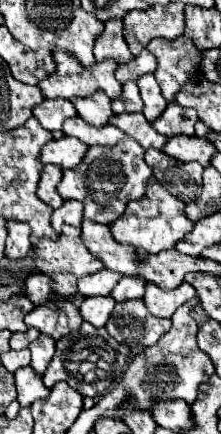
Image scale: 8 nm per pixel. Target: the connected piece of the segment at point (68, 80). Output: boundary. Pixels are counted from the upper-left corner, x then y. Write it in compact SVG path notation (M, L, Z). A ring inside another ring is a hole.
M54 50L52 54L56 62L56 72L38 84L44 98L72 100L78 96L86 98L102 90L108 94L110 100L114 100L118 98L118 94L122 94L122 84L118 84L114 78L114 70L118 66L116 62L106 60L84 68L80 66L80 62L76 62L74 56L62 50Z

